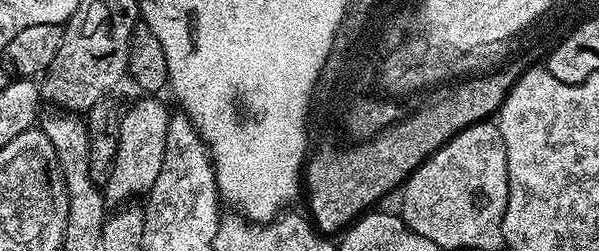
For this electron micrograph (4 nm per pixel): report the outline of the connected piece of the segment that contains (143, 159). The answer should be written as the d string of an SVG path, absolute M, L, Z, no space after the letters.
M145 94L130 106L126 112L122 111L119 116L117 126L117 149L115 150L115 158L113 166L109 169L108 176L103 181L103 191L105 199L110 205L121 206L132 196L148 193L151 186L155 186L155 178L159 178L159 169L163 166L163 154L167 150L167 126L171 115L170 109L165 109L165 104L153 94Z

